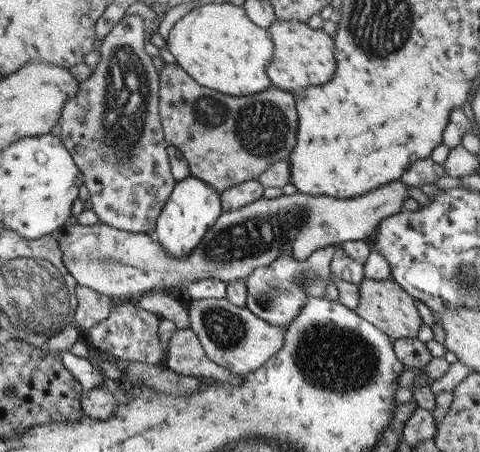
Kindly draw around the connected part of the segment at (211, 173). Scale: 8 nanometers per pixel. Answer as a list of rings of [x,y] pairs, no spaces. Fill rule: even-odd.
[[[175,63],[164,64],[157,77],[159,78],[159,119],[166,144],[172,144],[174,147],[177,147],[187,161],[190,175],[201,179],[206,185],[214,189],[218,195],[226,191],[228,187],[234,187],[234,185],[238,185],[238,183],[256,179],[258,175],[269,165],[272,165],[274,161],[286,159],[286,155],[288,155],[292,147],[295,146],[294,141],[297,133],[297,121],[296,111],[294,111],[294,107],[292,107],[293,91],[284,93],[284,91],[280,91],[280,89],[266,89],[266,91],[256,93],[256,95],[241,97],[225,95],[218,91],[210,91],[210,89],[206,89],[206,87],[200,87],[196,81],[193,81],[189,75]]]

